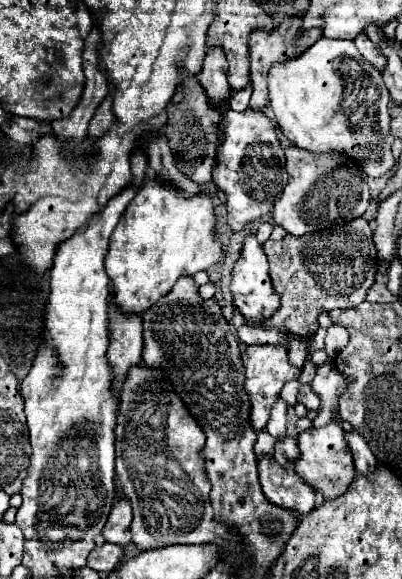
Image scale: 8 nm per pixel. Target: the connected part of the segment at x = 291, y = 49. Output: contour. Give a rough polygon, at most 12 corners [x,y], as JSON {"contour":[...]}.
{"contour":[[304,16],[250,34],[252,108],[268,102],[266,74],[310,48],[322,30],[300,32]]}

